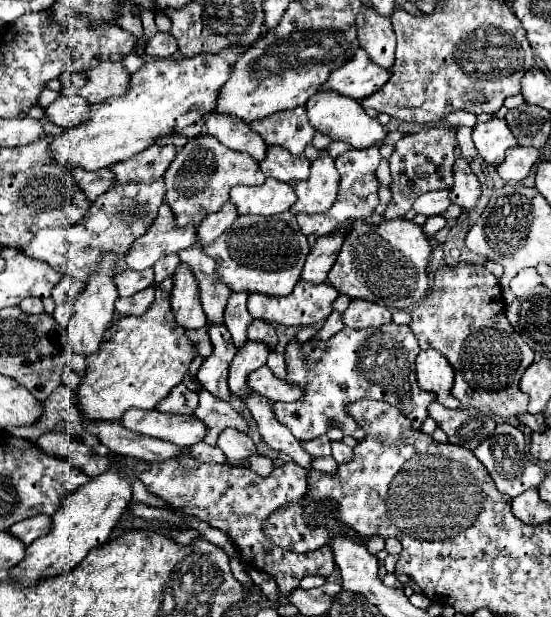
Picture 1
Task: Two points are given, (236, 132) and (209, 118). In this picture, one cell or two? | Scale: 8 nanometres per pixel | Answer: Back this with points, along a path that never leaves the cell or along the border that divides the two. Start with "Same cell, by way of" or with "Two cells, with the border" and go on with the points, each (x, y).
Same cell, by way of (223, 130)

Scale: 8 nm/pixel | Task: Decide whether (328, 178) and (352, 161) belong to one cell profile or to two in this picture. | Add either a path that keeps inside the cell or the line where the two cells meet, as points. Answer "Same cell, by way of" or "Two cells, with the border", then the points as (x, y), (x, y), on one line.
Two cells, with the border (296, 216), (300, 213), (308, 215), (325, 213), (332, 207), (334, 201), (336, 201), (340, 186), (340, 176), (335, 166), (335, 158)

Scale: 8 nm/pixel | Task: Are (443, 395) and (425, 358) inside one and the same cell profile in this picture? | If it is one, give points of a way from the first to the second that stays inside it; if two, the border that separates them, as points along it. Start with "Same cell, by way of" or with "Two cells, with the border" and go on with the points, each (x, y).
Same cell, by way of (435, 378)

